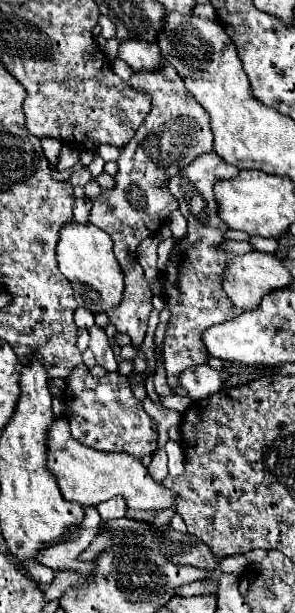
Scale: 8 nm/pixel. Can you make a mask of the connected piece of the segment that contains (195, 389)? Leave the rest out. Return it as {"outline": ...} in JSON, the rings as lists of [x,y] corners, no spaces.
{"outline":[[[196,365],[188,367],[178,375],[178,383],[188,391],[188,397],[192,401],[198,401],[202,397],[214,395],[214,391],[222,389],[222,377],[230,375],[226,369],[216,371],[208,365]]]}

